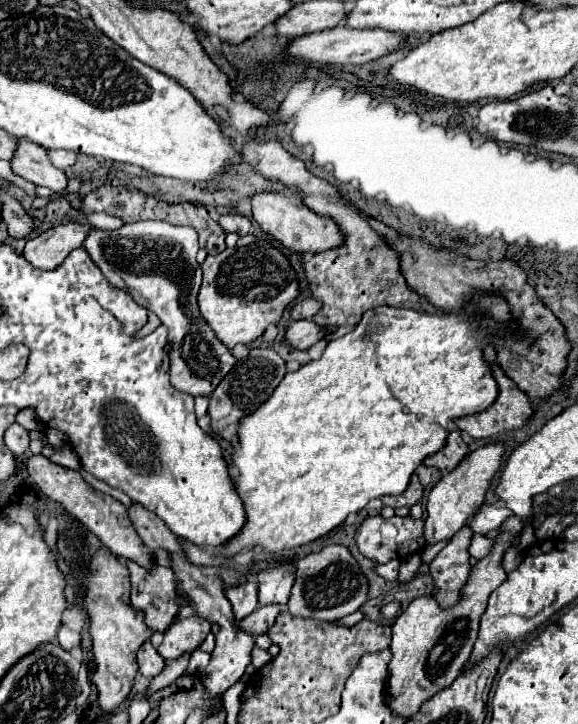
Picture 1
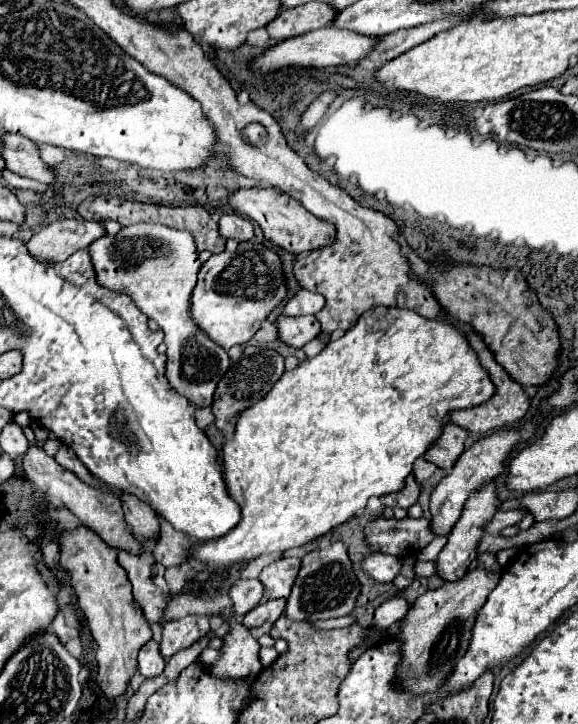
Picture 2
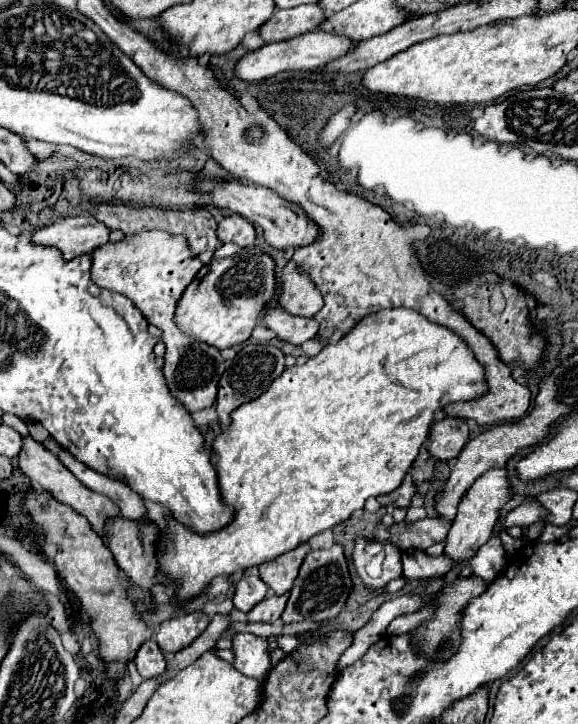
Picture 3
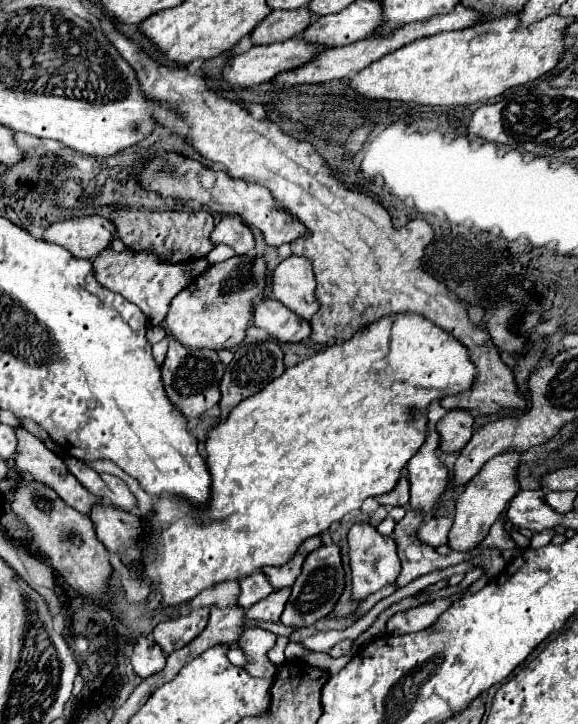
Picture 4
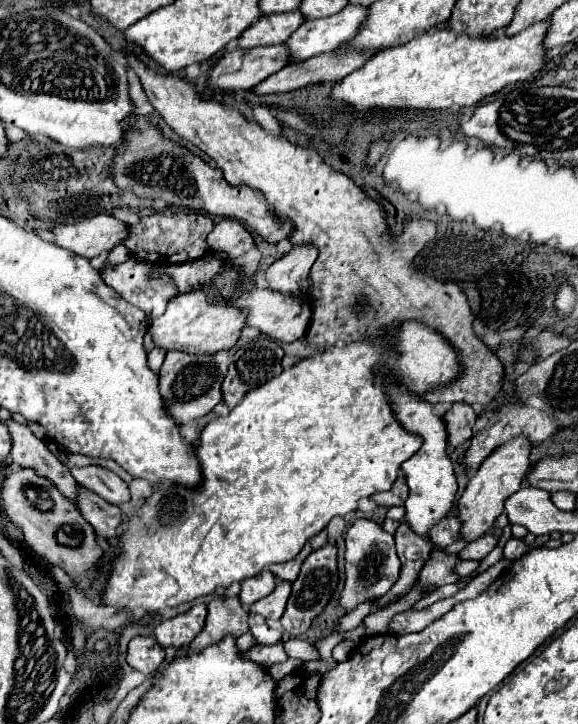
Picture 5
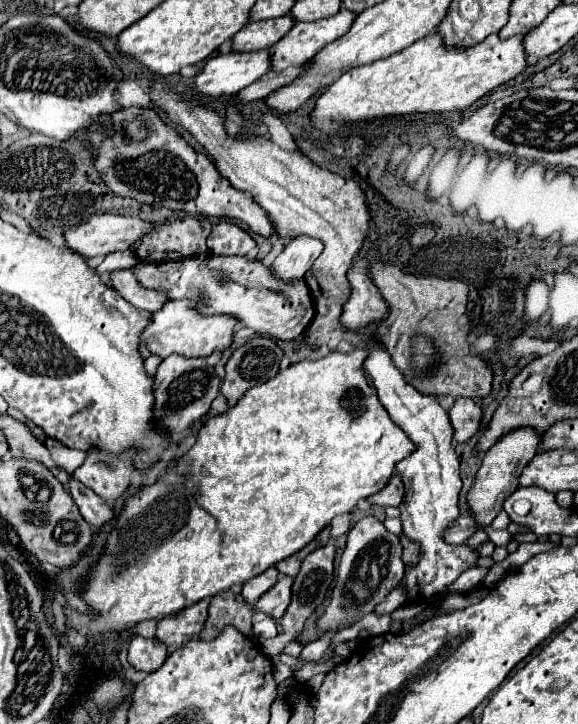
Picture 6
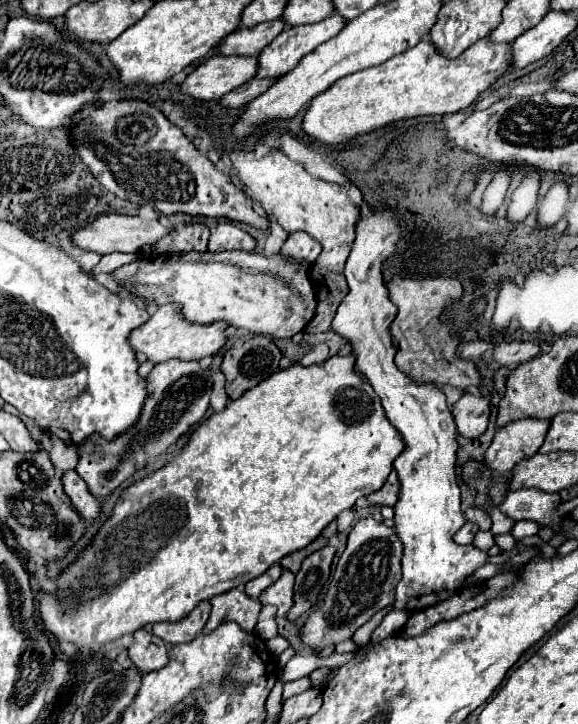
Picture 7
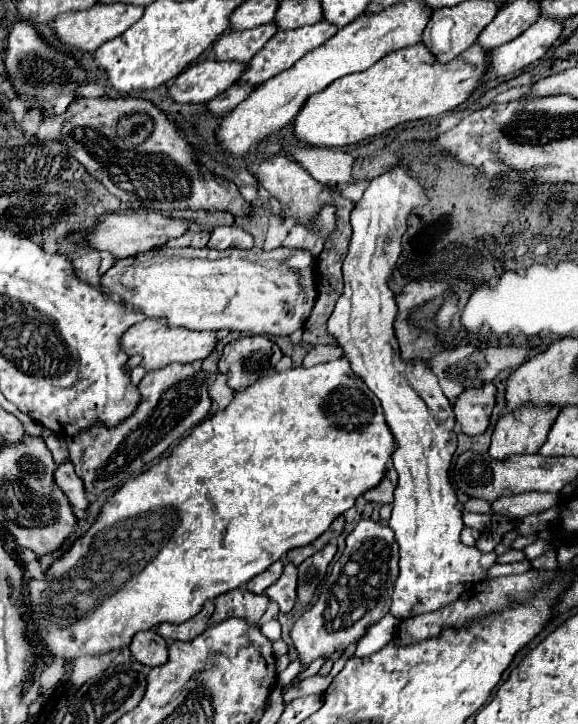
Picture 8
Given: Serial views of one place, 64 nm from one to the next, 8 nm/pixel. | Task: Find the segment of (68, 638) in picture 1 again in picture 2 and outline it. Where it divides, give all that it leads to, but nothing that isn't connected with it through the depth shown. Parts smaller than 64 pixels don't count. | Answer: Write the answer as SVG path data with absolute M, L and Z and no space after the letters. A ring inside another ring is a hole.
M58 610L56 618L52 620L50 630L52 630L52 632L54 632L54 634L56 634L56 636L58 636L62 642L66 642L66 638L68 638L68 636L78 636L78 630L74 630L74 628L70 628L70 626L66 624L62 610Z

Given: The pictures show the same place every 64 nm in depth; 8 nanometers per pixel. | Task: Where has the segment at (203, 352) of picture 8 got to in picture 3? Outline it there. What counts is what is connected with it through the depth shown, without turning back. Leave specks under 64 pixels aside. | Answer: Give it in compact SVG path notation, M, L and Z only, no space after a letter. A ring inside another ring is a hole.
M256 246L244 248L224 260L210 260L184 290L174 314L176 326L186 336L192 336L192 340L206 342L218 350L242 344L250 338L262 308L274 298L274 286L274 260Z

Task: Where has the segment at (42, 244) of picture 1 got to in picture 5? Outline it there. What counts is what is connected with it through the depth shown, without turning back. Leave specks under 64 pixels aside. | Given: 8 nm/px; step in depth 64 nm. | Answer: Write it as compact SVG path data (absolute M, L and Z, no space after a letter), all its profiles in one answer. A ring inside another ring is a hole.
M96 214L90 220L56 226L54 234L58 246L90 260L98 254L110 252L118 244L124 244L128 238L126 230L126 222L110 214Z

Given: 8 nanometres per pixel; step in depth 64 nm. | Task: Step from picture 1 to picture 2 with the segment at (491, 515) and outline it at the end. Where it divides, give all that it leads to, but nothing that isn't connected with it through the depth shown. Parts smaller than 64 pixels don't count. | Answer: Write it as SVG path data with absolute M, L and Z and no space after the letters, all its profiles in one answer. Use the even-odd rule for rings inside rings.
M524 508L508 510L508 512L498 510L498 512L494 514L494 518L488 522L486 532L488 532L488 534L492 534L492 536L500 536L500 532L502 532L504 528L514 526L514 524L520 524L520 522L522 522L522 518L524 518L524 514L526 514L526 510L524 510Z

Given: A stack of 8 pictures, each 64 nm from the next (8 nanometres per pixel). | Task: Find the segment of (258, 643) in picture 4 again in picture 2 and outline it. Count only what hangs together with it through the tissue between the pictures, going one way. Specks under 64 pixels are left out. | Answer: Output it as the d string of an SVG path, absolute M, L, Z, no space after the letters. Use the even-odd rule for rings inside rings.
M224 612L224 618L230 622L232 632L224 638L222 658L212 664L212 672L220 678L246 678L246 676L258 676L260 670L264 670L264 664L260 664L260 644L252 636L248 628L234 622L228 612Z

